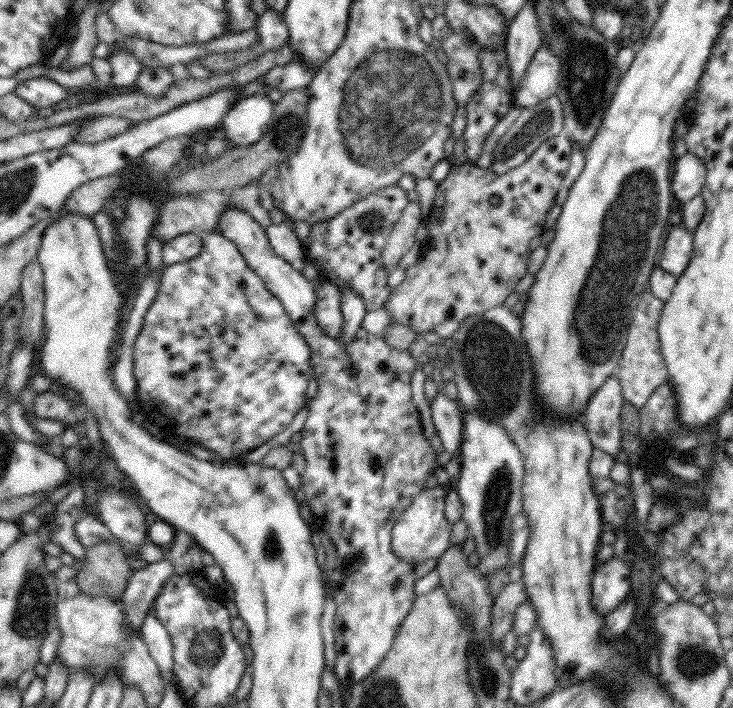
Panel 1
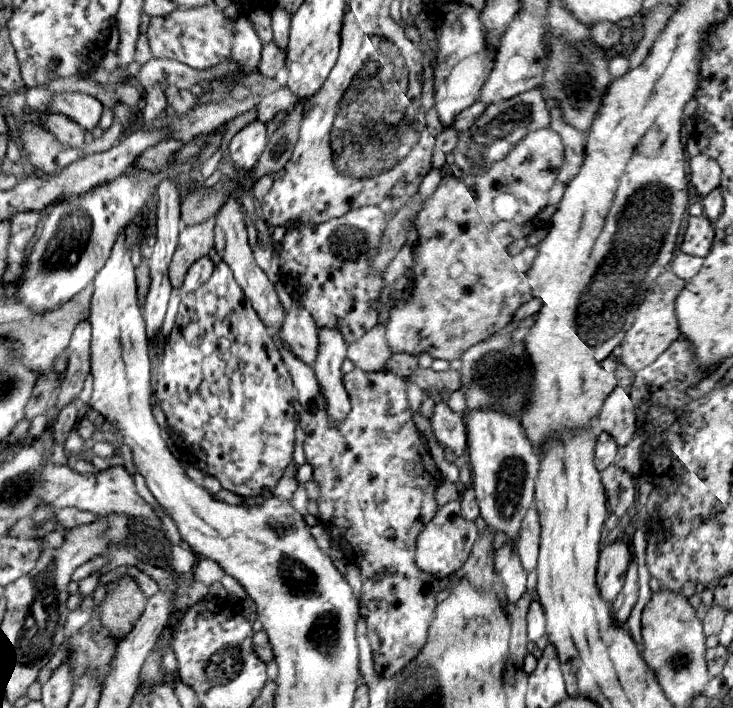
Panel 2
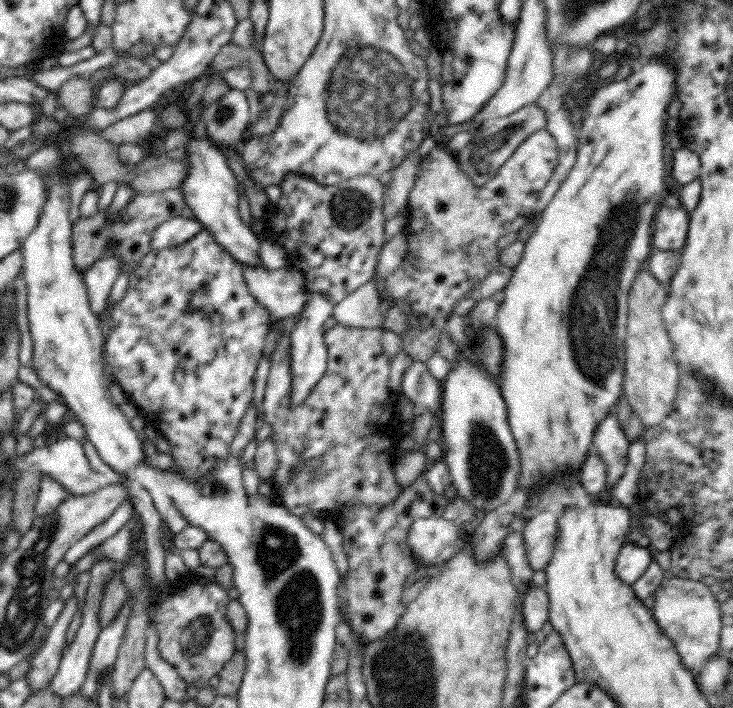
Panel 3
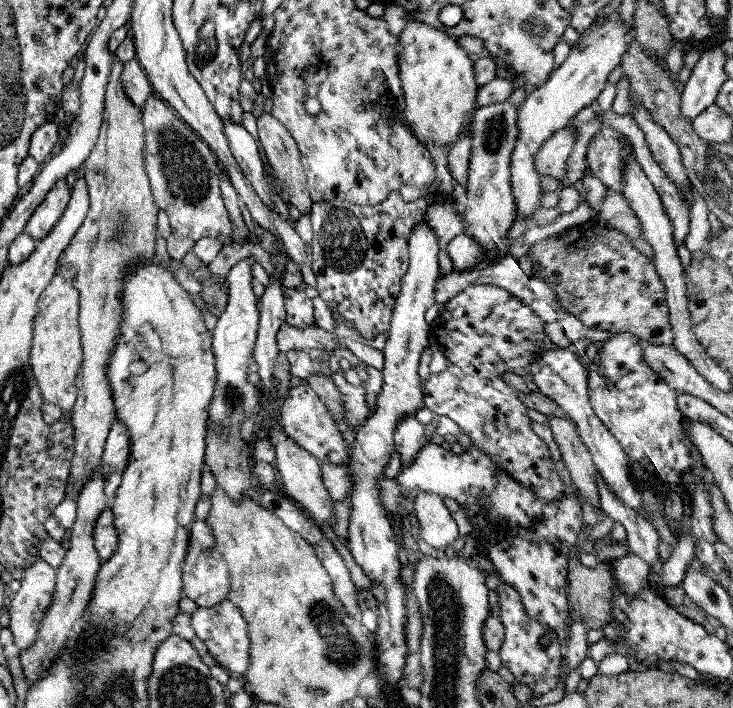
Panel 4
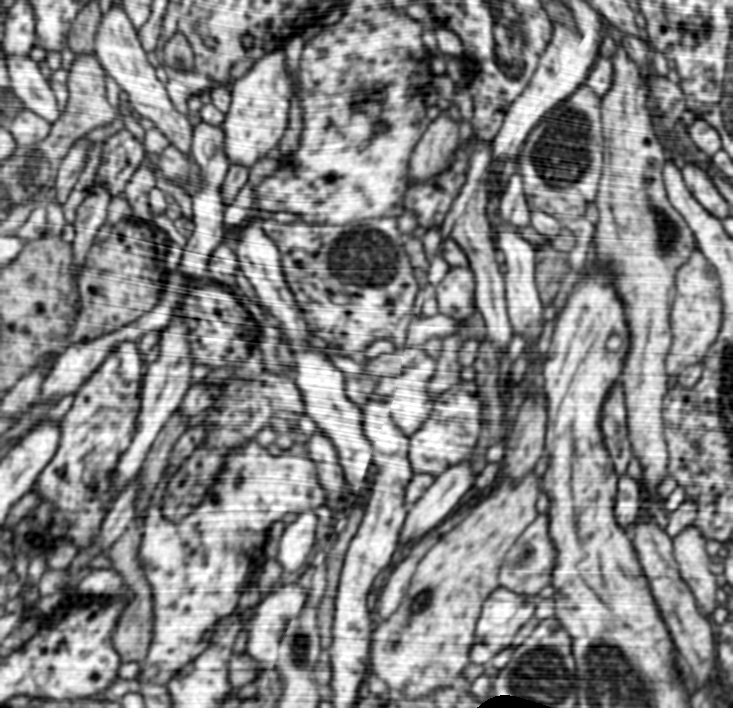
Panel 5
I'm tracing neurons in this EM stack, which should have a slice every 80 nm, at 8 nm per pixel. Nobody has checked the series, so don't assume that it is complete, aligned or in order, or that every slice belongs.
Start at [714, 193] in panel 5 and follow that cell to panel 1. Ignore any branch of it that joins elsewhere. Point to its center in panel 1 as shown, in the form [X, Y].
[676, 254]

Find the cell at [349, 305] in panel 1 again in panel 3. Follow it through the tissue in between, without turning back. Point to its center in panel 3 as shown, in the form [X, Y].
[310, 361]

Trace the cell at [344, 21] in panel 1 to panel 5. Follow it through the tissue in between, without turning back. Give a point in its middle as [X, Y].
[259, 104]

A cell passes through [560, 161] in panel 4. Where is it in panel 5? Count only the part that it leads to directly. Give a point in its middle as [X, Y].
[185, 171]

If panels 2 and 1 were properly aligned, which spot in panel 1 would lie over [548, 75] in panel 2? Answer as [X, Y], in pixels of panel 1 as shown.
[566, 82]

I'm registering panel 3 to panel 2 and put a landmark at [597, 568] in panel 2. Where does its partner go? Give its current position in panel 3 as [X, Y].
[615, 565]

